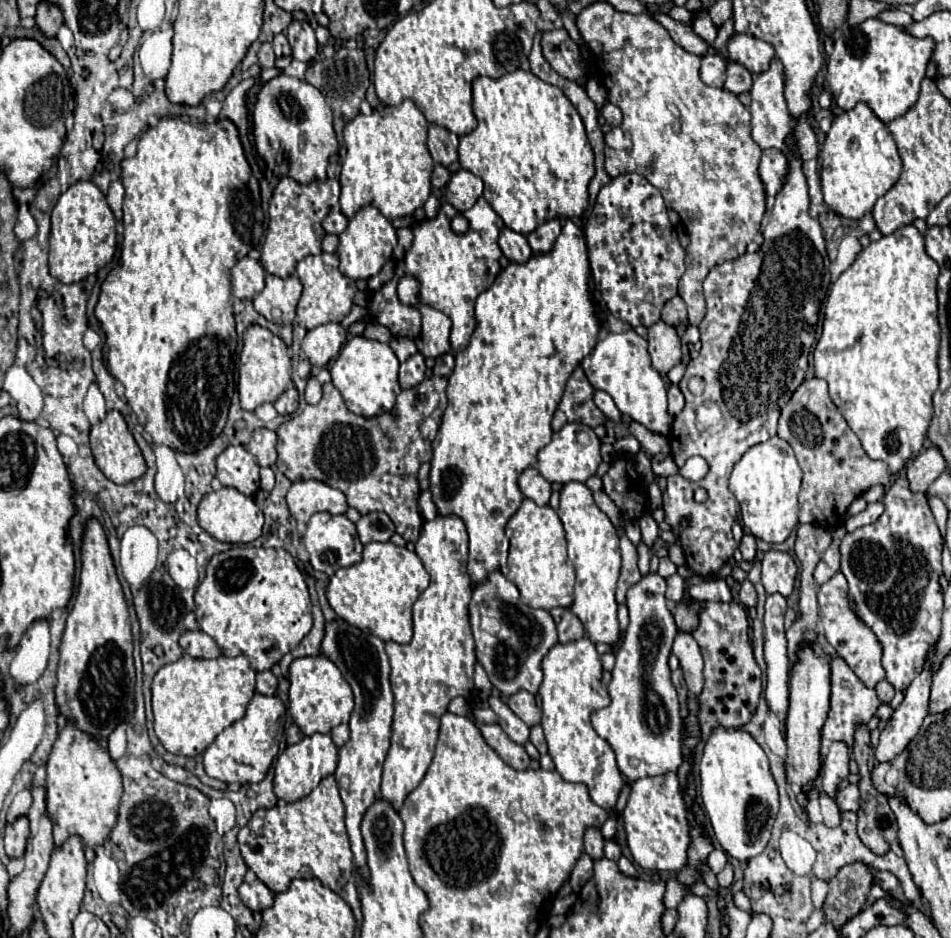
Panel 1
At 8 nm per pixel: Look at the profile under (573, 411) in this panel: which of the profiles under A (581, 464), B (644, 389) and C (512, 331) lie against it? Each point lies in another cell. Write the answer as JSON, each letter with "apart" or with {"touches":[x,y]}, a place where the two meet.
{"A":{"touches":[575,422]},"B":{"touches":[586,377]},"C":{"touches":[561,397]}}

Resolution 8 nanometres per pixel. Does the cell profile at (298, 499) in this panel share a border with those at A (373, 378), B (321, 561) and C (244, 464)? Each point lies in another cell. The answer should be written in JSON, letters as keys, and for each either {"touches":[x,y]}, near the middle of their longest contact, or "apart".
{"A":"apart","B":{"touches":[323,511]},"C":"apart"}

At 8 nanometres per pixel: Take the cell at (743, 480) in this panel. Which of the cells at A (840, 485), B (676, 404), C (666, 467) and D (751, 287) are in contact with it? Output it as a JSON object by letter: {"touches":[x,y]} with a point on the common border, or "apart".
{"A":{"touches":[800,471]},"B":"apart","C":"apart","D":{"touches":[734,466]}}

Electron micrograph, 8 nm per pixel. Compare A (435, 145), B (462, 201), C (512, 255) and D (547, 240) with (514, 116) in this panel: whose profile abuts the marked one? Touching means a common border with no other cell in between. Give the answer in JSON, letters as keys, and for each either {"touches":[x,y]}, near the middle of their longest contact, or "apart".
{"A":{"touches":[457,148]},"B":{"touches":[478,177]},"C":{"touches":[515,231]},"D":{"touches":[544,223]}}

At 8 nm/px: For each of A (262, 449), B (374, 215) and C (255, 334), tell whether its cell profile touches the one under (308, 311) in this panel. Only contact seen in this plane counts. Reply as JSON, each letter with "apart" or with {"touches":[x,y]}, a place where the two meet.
{"A":"apart","B":{"touches":[340,270]},"C":"apart"}

